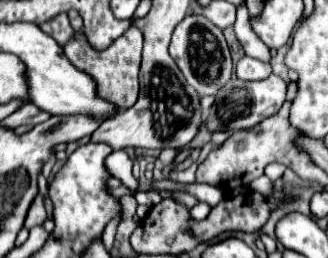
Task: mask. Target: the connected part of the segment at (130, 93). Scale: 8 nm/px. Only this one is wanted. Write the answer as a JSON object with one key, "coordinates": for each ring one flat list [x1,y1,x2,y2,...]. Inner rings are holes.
{"coordinates":[[130,26,110,48,98,52,94,50,82,32,76,32,76,36,68,42,68,46,64,46,64,52,68,56,68,60,88,72,90,76,94,76,98,88,100,88,100,94,106,98,106,100,112,100,114,104,120,104,120,108,130,108,136,98,138,98,138,68,140,68,140,54,142,54,142,32,134,26]]}

